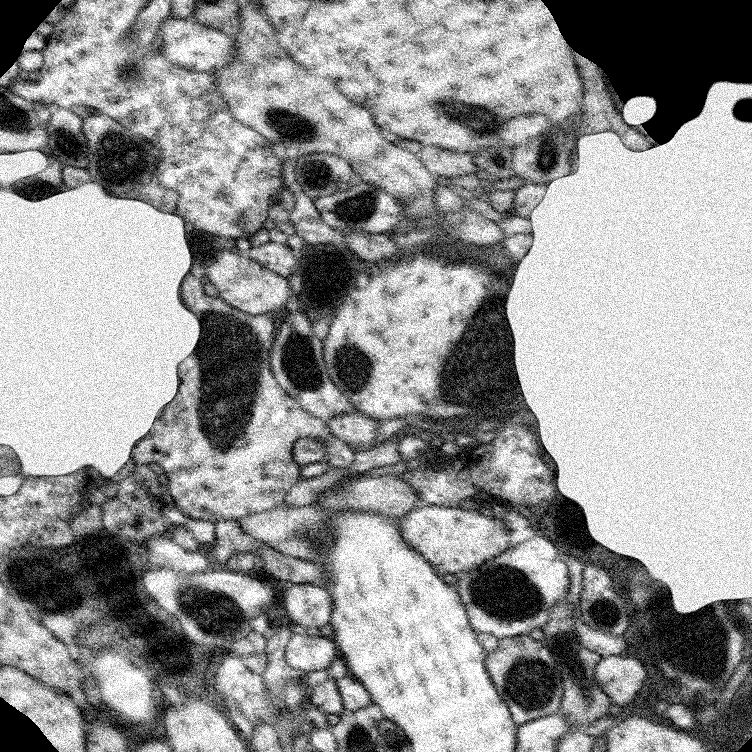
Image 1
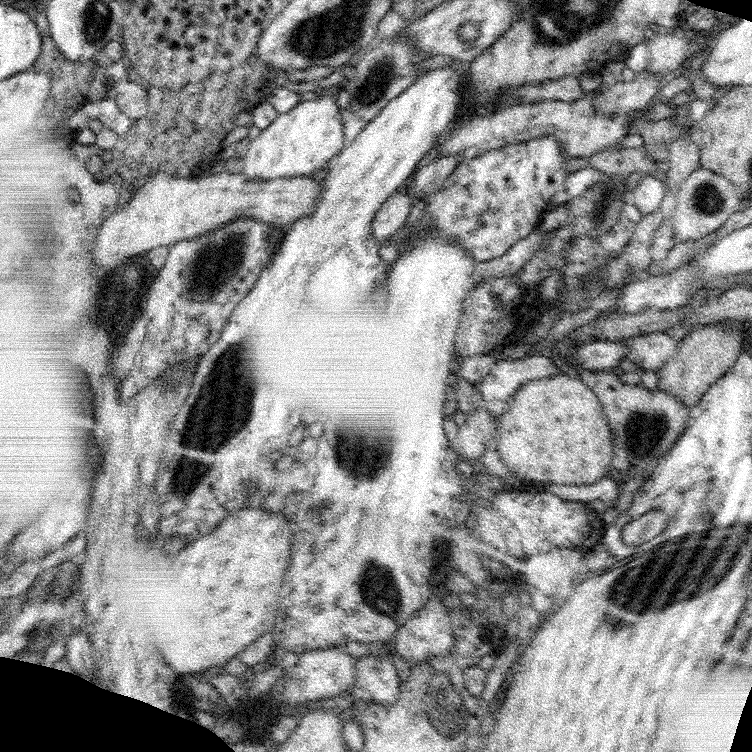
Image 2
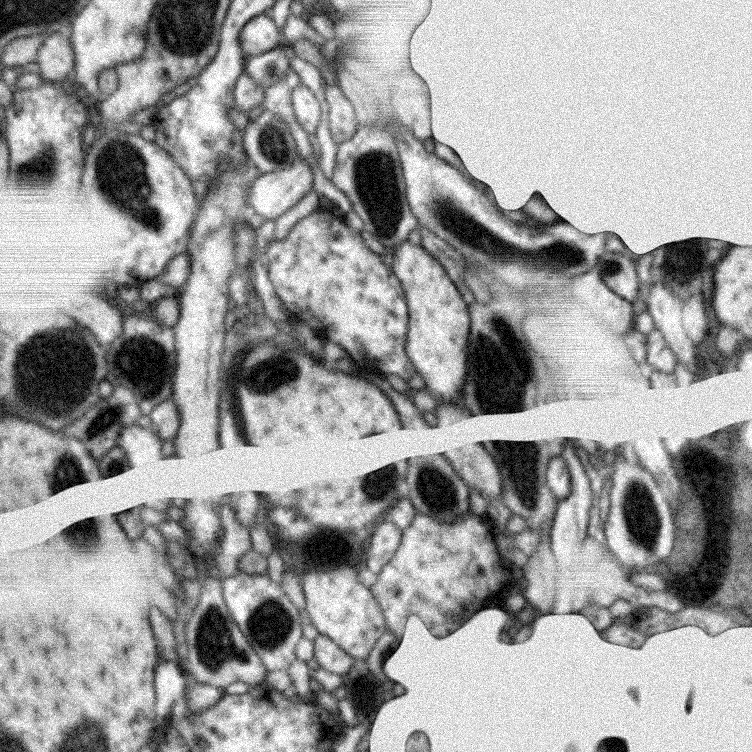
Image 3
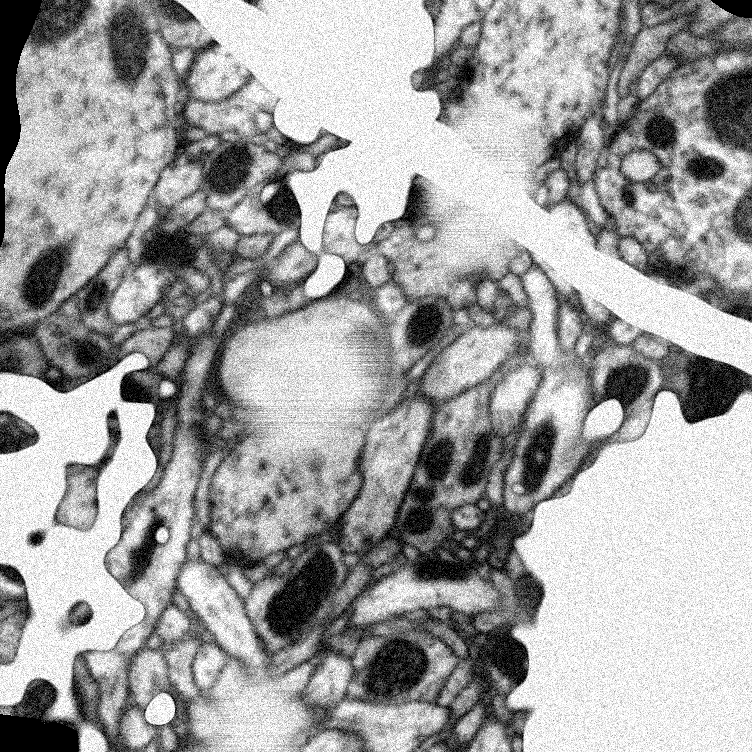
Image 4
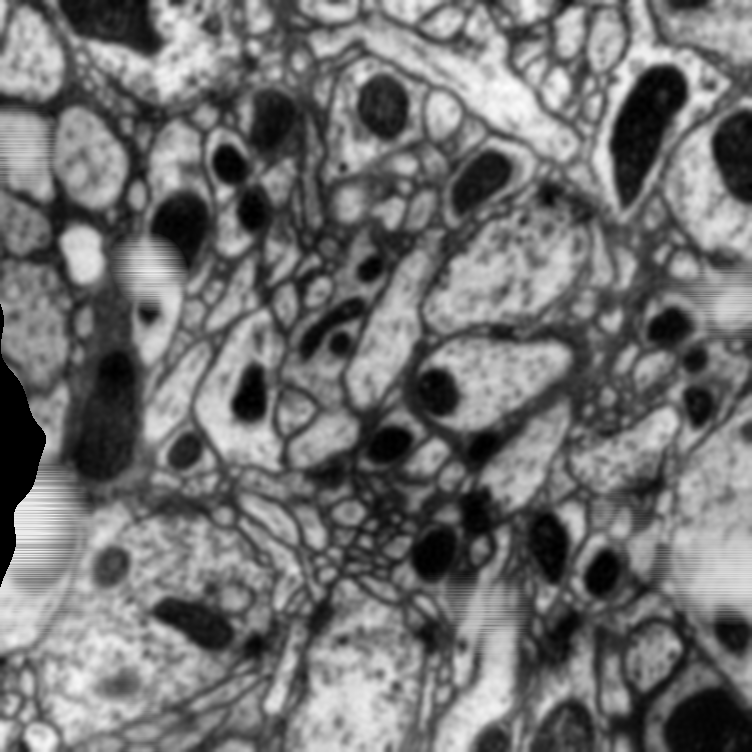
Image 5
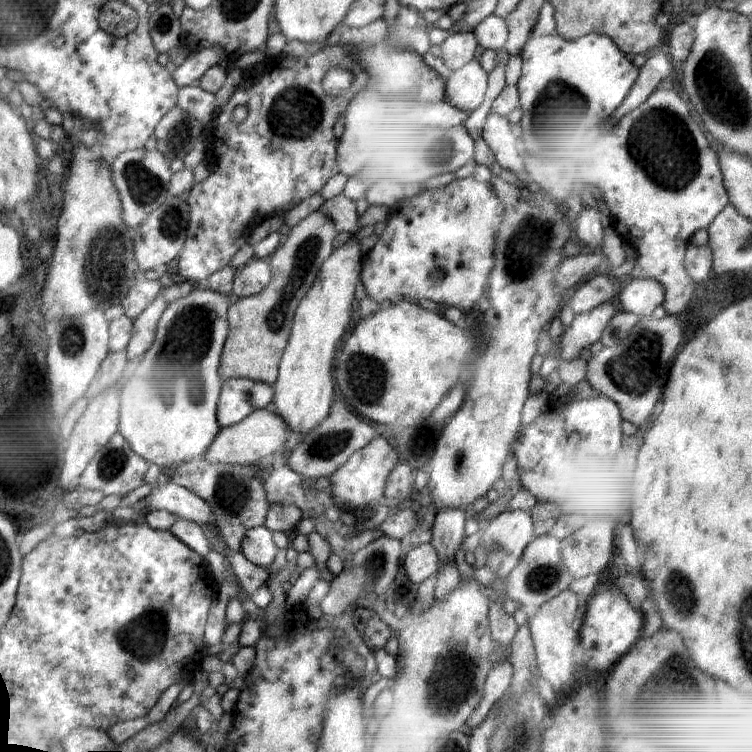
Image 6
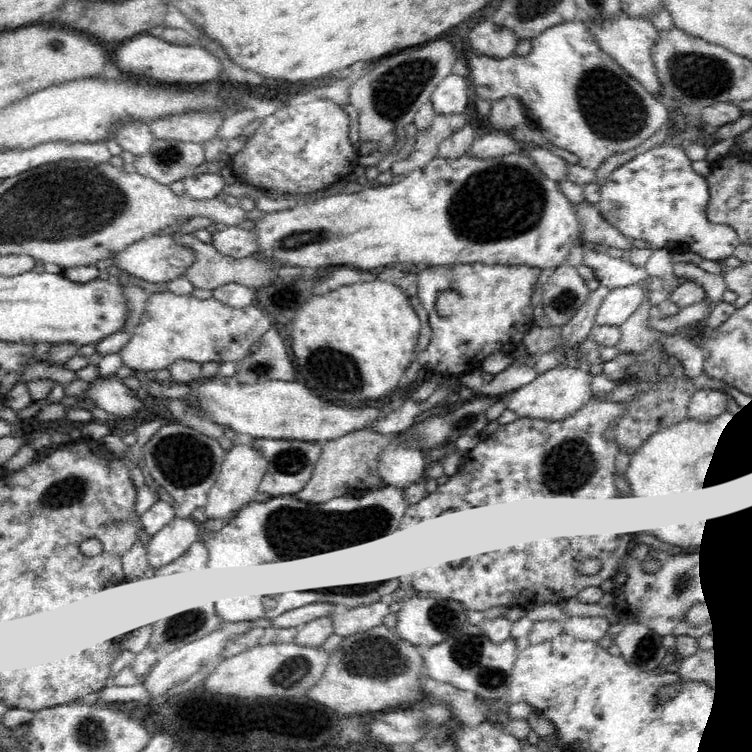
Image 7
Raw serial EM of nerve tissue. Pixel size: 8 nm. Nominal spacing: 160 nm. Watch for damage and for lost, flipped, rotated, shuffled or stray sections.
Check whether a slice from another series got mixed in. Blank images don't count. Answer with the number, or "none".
2

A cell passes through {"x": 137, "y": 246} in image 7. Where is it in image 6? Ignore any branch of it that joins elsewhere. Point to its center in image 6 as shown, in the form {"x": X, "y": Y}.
{"x": 422, "y": 562}

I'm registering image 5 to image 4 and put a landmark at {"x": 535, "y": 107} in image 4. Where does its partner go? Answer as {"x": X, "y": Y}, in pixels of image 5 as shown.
{"x": 358, "y": 638}

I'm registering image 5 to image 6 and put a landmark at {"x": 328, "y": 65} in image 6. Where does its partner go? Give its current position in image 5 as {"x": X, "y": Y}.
{"x": 414, "y": 74}

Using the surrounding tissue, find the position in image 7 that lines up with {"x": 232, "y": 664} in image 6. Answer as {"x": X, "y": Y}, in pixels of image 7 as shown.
{"x": 22, "y": 418}

